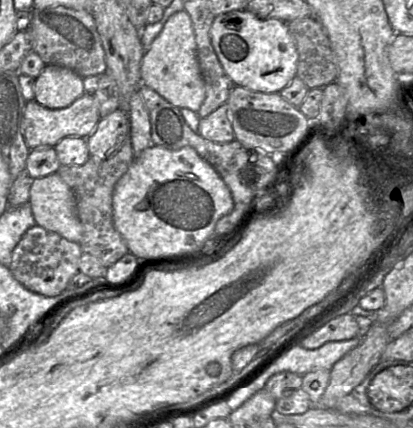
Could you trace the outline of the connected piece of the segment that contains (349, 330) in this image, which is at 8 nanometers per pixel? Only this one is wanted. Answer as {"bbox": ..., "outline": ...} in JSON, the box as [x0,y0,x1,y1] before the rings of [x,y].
{"bbox":[297,314,361,350],"outline":[[[351,314],[334,316],[315,332],[299,341],[297,345],[313,350],[333,341],[345,341],[361,334],[360,328]]]}

